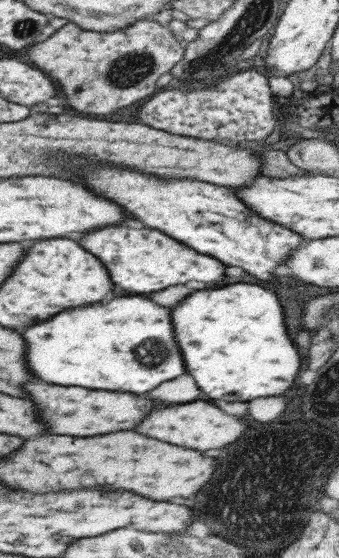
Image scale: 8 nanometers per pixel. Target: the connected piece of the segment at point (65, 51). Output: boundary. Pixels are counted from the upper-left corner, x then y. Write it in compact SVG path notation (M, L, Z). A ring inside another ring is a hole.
M150 18L136 20L119 32L85 32L69 22L45 42L31 46L27 60L57 82L69 109L107 116L155 93L155 80L184 55L177 41L167 27Z

